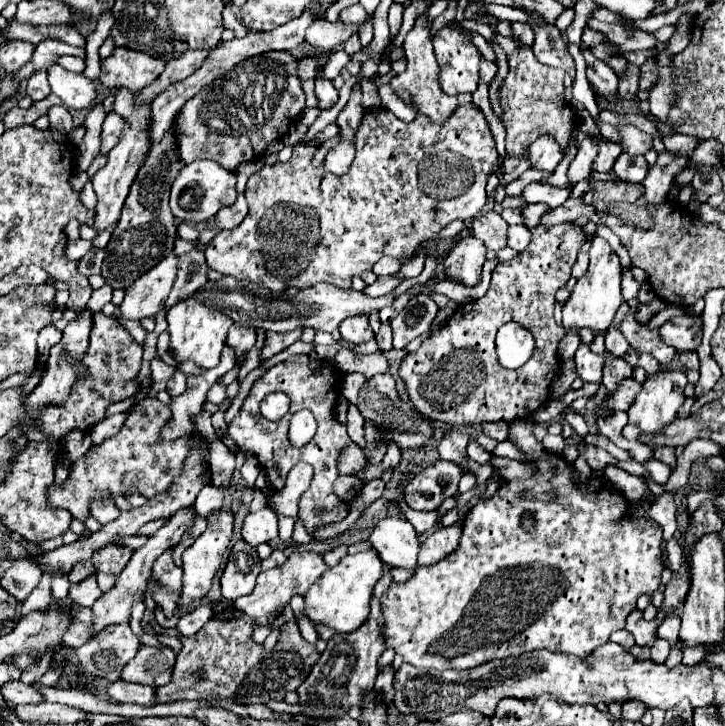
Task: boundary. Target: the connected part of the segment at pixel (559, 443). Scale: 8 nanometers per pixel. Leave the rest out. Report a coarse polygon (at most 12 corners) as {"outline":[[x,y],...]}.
{"outline":[[548,434],[542,441],[547,451],[561,454],[565,443],[561,435]]}

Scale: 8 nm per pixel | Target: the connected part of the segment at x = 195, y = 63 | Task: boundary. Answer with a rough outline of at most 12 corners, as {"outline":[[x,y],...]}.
{"outline":[[189,49],[169,61],[137,97],[149,101],[169,83],[193,75],[213,49]]}

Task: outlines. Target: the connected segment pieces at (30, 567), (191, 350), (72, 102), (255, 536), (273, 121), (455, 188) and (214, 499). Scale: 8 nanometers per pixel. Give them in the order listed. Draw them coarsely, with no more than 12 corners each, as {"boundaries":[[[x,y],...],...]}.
{"boundaries":[[[29,557],[13,561],[1,587],[25,599],[41,581],[41,567]],[[193,297],[167,313],[171,357],[219,363],[229,317]],[[51,65],[51,91],[75,111],[89,109],[97,89],[81,73]],[[269,507],[245,517],[241,537],[251,547],[279,535]],[[249,57],[175,115],[183,165],[257,159],[305,109],[297,61]],[[365,113],[345,177],[315,145],[247,181],[207,265],[271,291],[351,287],[473,219],[483,113]],[[203,487],[195,501],[195,511],[207,517],[223,505],[223,491]]]}

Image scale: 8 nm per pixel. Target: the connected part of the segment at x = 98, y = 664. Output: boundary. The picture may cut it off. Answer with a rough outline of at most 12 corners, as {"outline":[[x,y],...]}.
{"outline":[[129,623],[109,625],[77,647],[81,665],[107,681],[139,649]]}

